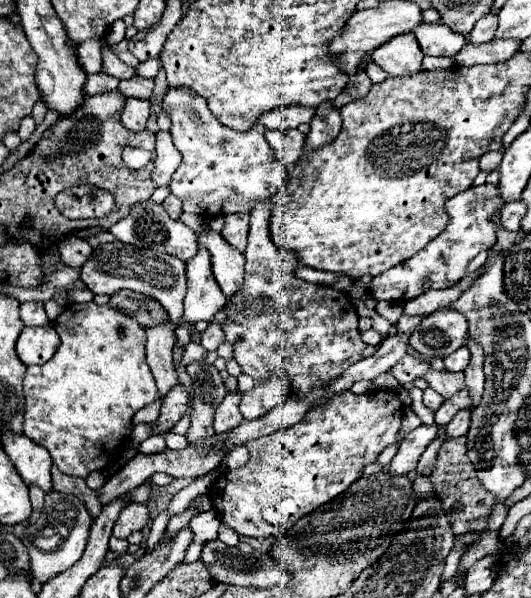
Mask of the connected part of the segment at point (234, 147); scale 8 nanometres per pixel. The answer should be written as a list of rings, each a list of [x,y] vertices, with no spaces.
[[[178,86],[178,88],[168,88],[164,100],[162,100],[162,112],[168,114],[172,120],[170,134],[174,138],[176,148],[182,154],[182,164],[172,176],[170,182],[170,194],[178,196],[182,200],[182,212],[196,214],[202,218],[214,218],[214,216],[224,216],[224,214],[234,214],[234,212],[248,212],[254,204],[254,200],[262,200],[268,196],[274,196],[280,192],[286,182],[286,168],[276,162],[276,156],[270,148],[270,144],[264,138],[266,128],[262,124],[254,124],[248,132],[236,132],[224,124],[220,124],[212,112],[208,110],[208,102],[190,90],[188,86]]]

